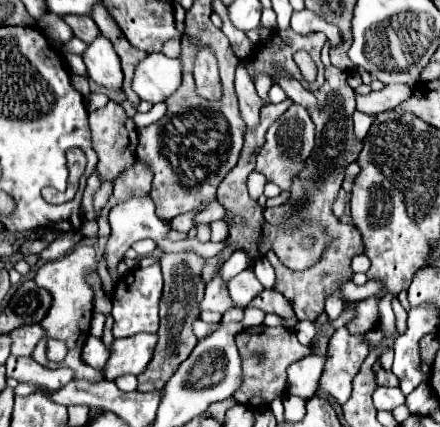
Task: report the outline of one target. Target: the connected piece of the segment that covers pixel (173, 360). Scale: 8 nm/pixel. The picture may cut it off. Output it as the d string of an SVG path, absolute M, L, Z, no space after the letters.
M180 251L162 255L162 275L164 275L164 289L160 299L160 329L158 329L158 343L154 349L154 357L148 363L146 371L138 375L138 391L160 391L162 385L174 375L174 369L190 355L190 349L198 343L192 323L200 317L200 303L204 299L204 281L202 269L206 259L194 251Z

